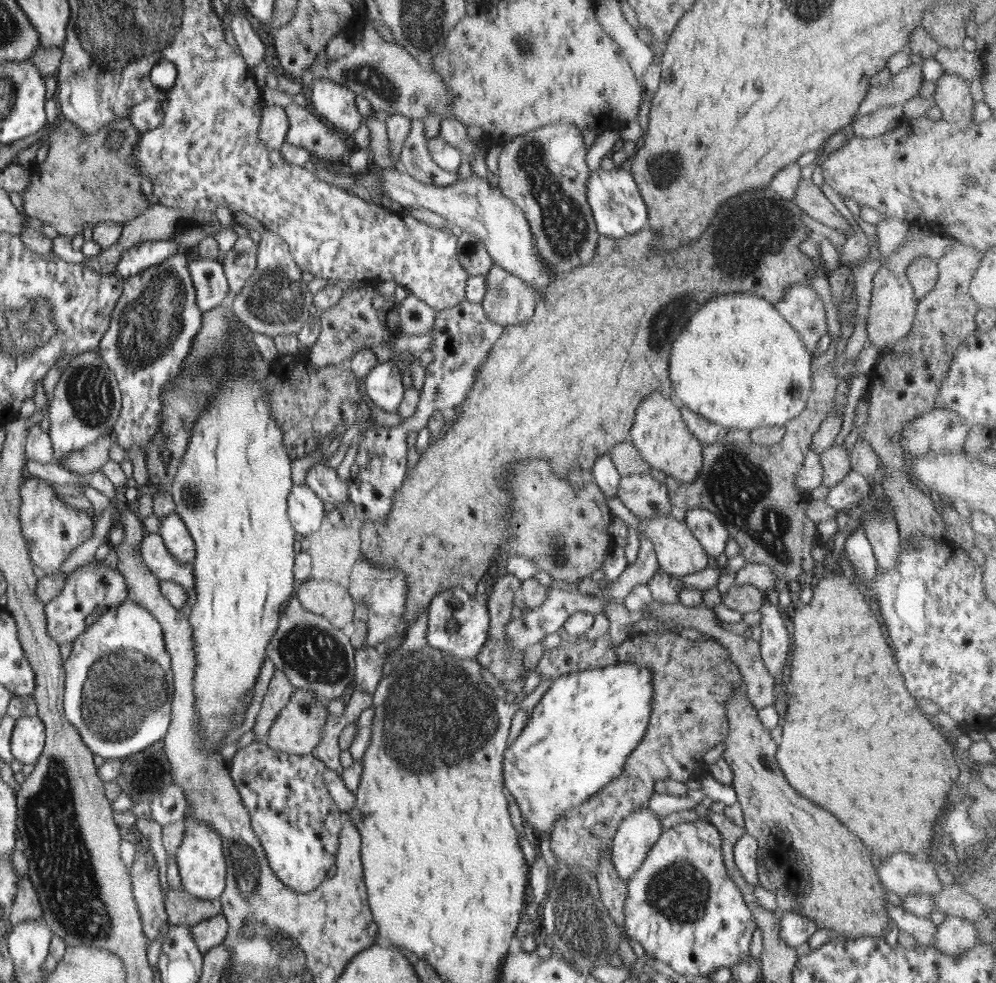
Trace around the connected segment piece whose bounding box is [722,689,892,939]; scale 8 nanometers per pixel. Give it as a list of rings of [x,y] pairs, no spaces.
[[[736,689],[732,693],[732,697],[727,700],[726,706],[726,722],[728,722],[728,734],[723,742],[726,745],[726,749],[722,754],[722,758],[728,762],[729,767],[732,769],[733,788],[736,792],[737,801],[741,804],[743,810],[743,817],[745,820],[746,833],[752,835],[758,843],[757,853],[757,864],[758,864],[758,878],[759,882],[763,887],[766,887],[770,892],[773,892],[777,896],[777,907],[786,912],[796,912],[798,914],[804,914],[807,918],[811,918],[816,922],[818,929],[827,929],[833,934],[834,938],[851,938],[858,939],[859,937],[875,937],[883,938],[885,930],[891,924],[891,918],[886,912],[886,893],[885,886],[882,884],[881,878],[879,877],[877,868],[874,864],[873,854],[870,850],[864,848],[864,844],[860,842],[858,836],[854,836],[848,828],[842,826],[830,812],[826,812],[824,808],[816,806],[812,801],[798,795],[794,789],[790,787],[790,784],[786,781],[784,773],[778,766],[775,754],[777,753],[776,742],[772,739],[770,731],[760,723],[760,718],[757,714],[758,710],[753,708],[753,704],[748,700],[747,693],[745,690]]]

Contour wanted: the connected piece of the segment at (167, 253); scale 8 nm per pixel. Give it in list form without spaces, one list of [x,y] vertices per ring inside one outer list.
[[[169,239],[140,243],[124,252],[116,264],[116,273],[125,280],[144,272],[151,266],[161,265],[181,249],[176,242],[170,242]]]

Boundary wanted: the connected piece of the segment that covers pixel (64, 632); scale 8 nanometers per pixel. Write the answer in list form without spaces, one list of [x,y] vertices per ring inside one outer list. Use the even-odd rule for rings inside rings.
[[[91,561],[80,566],[66,579],[66,584],[62,592],[56,598],[50,600],[45,605],[45,613],[49,621],[49,633],[58,646],[64,646],[64,643],[73,643],[86,630],[84,620],[94,608],[98,606],[118,606],[121,602],[128,600],[128,586],[126,578],[117,569],[111,569],[100,561]]]

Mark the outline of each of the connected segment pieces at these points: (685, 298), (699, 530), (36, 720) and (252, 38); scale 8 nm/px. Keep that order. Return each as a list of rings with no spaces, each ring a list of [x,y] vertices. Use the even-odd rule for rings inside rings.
[[[768,185],[766,188],[750,189],[750,192],[743,192],[726,200],[724,208],[720,208],[720,214],[711,220],[700,239],[686,243],[676,250],[670,250],[668,254],[652,254],[650,246],[651,242],[656,240],[656,234],[649,226],[628,238],[622,238],[622,240],[612,240],[612,238],[601,236],[598,240],[596,254],[590,262],[579,266],[565,276],[552,280],[551,284],[538,297],[532,319],[526,324],[510,324],[505,327],[502,336],[490,349],[486,362],[477,370],[473,389],[466,395],[463,403],[458,406],[460,417],[454,421],[444,437],[434,441],[430,440],[428,448],[420,456],[416,466],[413,469],[407,469],[402,486],[393,496],[393,505],[387,517],[376,522],[370,520],[362,525],[361,555],[377,567],[396,567],[406,573],[405,579],[409,586],[409,593],[404,615],[407,628],[403,634],[406,634],[415,615],[423,609],[429,608],[432,598],[440,591],[452,587],[464,587],[468,594],[477,596],[478,581],[487,573],[494,558],[498,554],[501,554],[501,558],[512,556],[508,547],[511,532],[509,532],[509,524],[507,524],[507,518],[511,511],[511,496],[505,486],[509,475],[507,470],[512,463],[518,461],[526,463],[530,459],[546,459],[551,464],[551,469],[566,482],[572,469],[582,469],[586,474],[591,472],[596,458],[602,454],[608,454],[616,444],[628,439],[636,409],[644,398],[656,391],[669,397],[673,396],[673,382],[669,375],[669,356],[672,340],[678,336],[676,324],[678,324],[678,330],[682,330],[686,326],[686,322],[690,320],[690,316],[694,316],[698,312],[700,304],[704,304],[712,296],[712,292],[726,294],[750,292],[760,295],[767,302],[776,306],[781,302],[780,299],[783,298],[791,284],[803,283],[808,286],[809,274],[825,274],[827,272],[821,255],[820,262],[815,262],[812,257],[800,252],[800,244],[808,237],[808,232],[810,232],[809,229],[802,222],[802,212],[795,202],[790,199],[780,199],[778,195],[774,194],[774,189]],[[724,246],[732,246],[732,250],[724,252]]]
[[[700,507],[690,508],[686,513],[685,523],[708,556],[716,558],[725,551],[729,539],[728,529],[710,510]]]
[[[38,715],[20,718],[11,734],[13,758],[24,764],[36,764],[45,748],[45,724]]]
[[[236,11],[233,16],[230,26],[238,43],[239,52],[250,70],[253,70],[265,59],[266,45],[262,43],[260,36],[252,29],[243,13]]]

